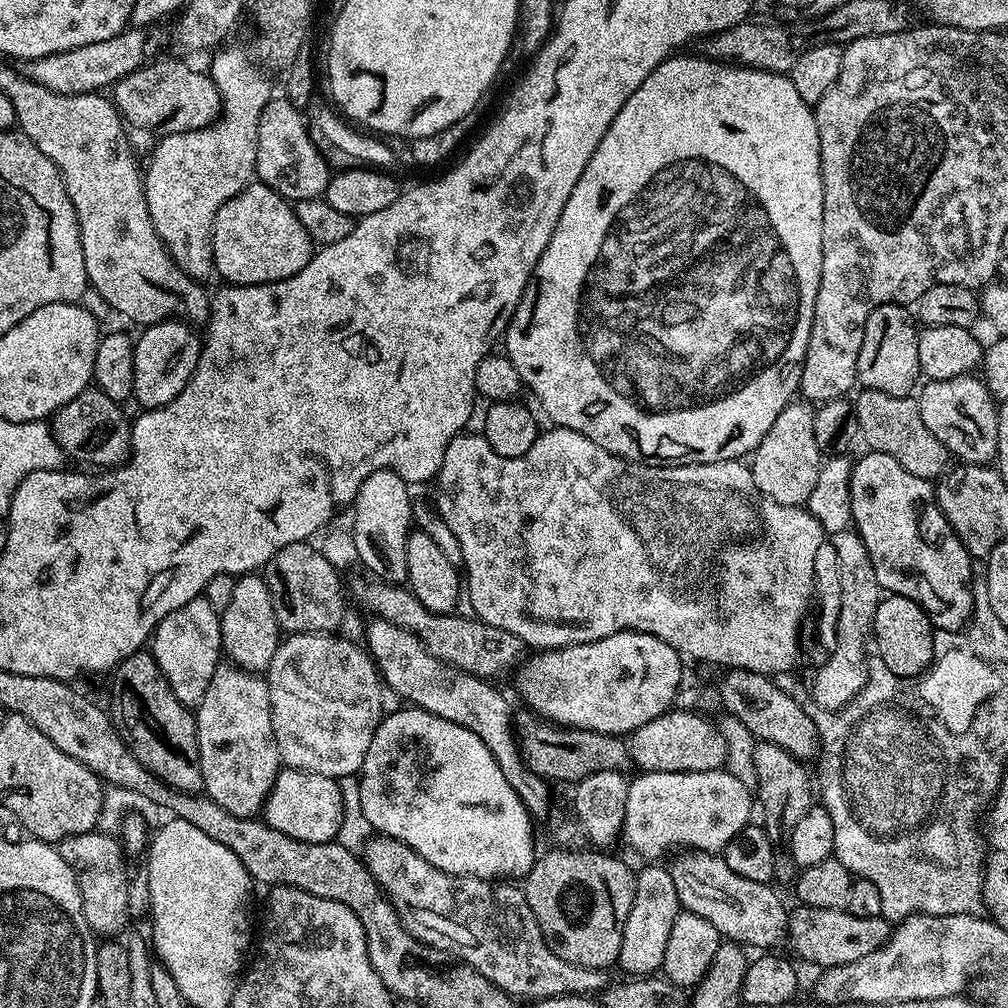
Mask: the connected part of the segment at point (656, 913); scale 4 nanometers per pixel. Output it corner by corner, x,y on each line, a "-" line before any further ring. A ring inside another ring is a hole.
663,863
645,864
648,865
636,872
634,902
622,930
622,950
618,961
619,967
624,967
632,978
648,978
663,969
666,941
670,938
670,929
674,927
674,918
682,910
682,894
676,888
677,877
660,865

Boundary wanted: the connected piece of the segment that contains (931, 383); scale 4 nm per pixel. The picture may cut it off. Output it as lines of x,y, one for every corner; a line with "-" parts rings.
969,374
945,380
928,380
925,385
924,389
919,389
918,399
920,417
922,422
926,422
926,430
930,430
930,434
934,434
934,438
938,438
938,442
942,442
942,446
946,446
955,459
957,456
957,461
965,464
991,465
997,459
1000,414
997,401
984,385
983,379
979,375

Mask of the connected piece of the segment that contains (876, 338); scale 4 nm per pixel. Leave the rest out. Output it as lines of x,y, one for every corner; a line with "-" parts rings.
905,305
878,306
870,314
870,318
866,318
862,334
862,350
858,350
857,381
864,388
882,390
882,394
909,395
917,387
916,379
921,379
922,376
918,362
919,337
917,321

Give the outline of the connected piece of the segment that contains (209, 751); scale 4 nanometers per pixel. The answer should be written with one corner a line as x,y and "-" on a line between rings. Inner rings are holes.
231,662
221,663
194,715
204,792
222,810
230,810
230,814
255,817
263,809
282,767
274,738
267,679

